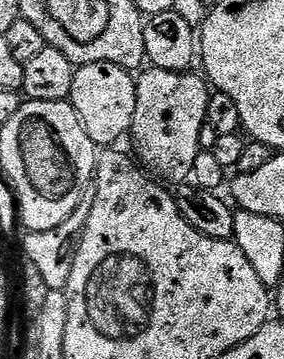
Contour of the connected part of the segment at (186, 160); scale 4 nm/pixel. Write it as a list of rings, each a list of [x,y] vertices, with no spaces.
[[[151,67],[149,71],[143,71],[143,76],[137,77],[136,114],[129,131],[129,135],[134,136],[134,148],[139,156],[137,159],[163,181],[189,181],[198,153],[203,151],[200,130],[208,122],[206,111],[210,108],[211,89],[207,81],[201,75],[198,77],[194,70],[169,72]]]

